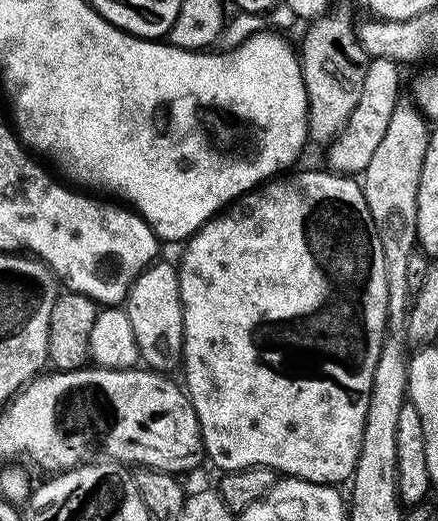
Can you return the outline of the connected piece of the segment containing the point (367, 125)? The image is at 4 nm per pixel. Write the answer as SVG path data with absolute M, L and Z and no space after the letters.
M374 57L367 67L367 79L363 83L363 95L359 95L359 107L351 111L351 119L343 127L343 131L335 140L329 142L328 168L342 175L364 174L367 163L371 163L371 155L379 148L383 135L387 135L387 127L391 124L391 111L395 111L401 93L401 73L398 62L388 61L383 57Z

